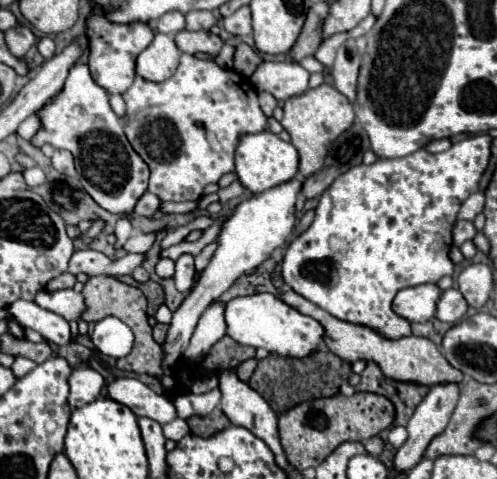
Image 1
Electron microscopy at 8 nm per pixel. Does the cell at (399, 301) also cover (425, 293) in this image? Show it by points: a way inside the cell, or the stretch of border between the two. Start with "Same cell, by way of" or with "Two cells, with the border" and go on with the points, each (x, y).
Same cell, by way of (416, 302)

